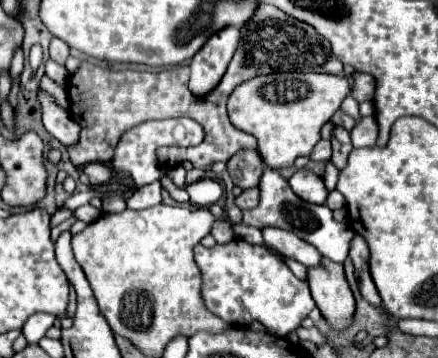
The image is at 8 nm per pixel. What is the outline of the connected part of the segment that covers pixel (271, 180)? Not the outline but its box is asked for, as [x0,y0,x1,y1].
[241,166,355,262]

